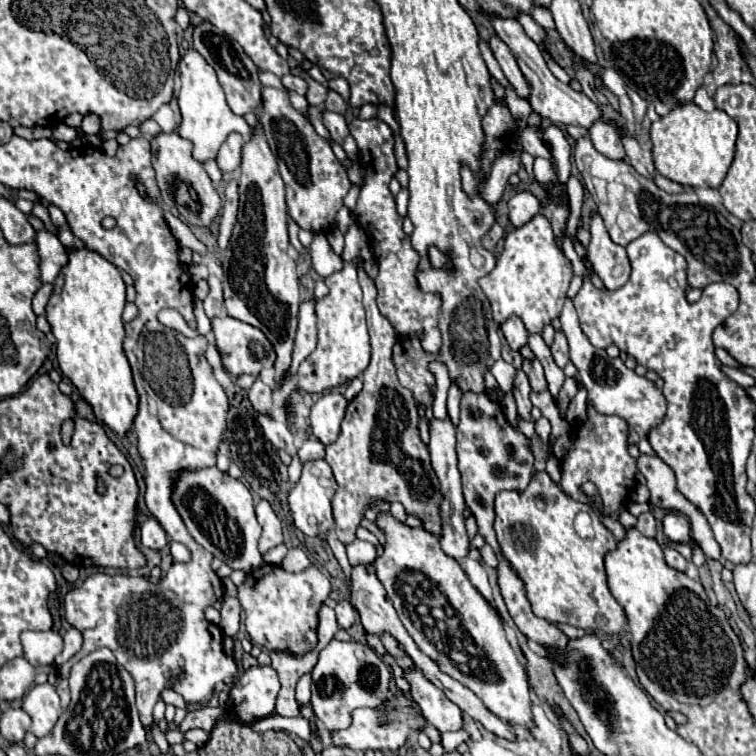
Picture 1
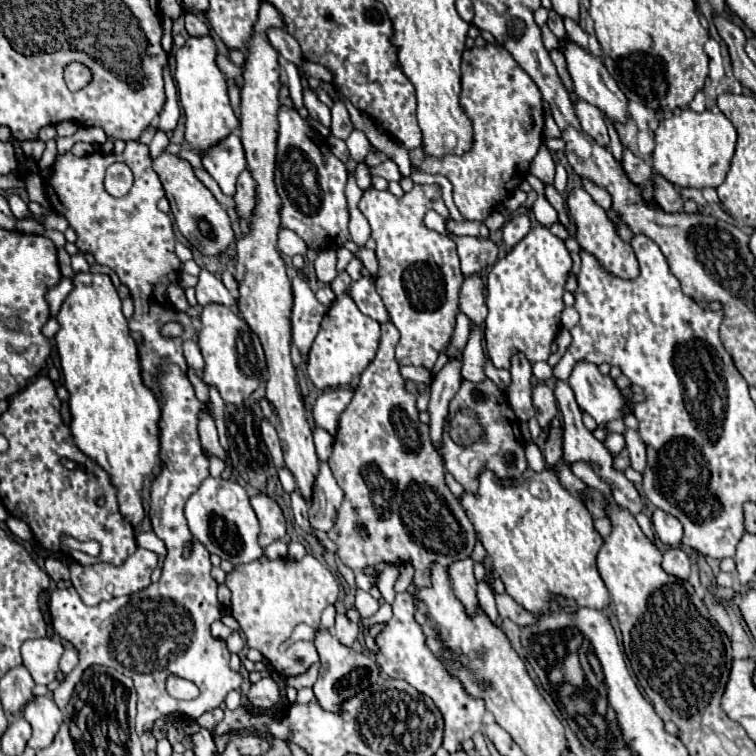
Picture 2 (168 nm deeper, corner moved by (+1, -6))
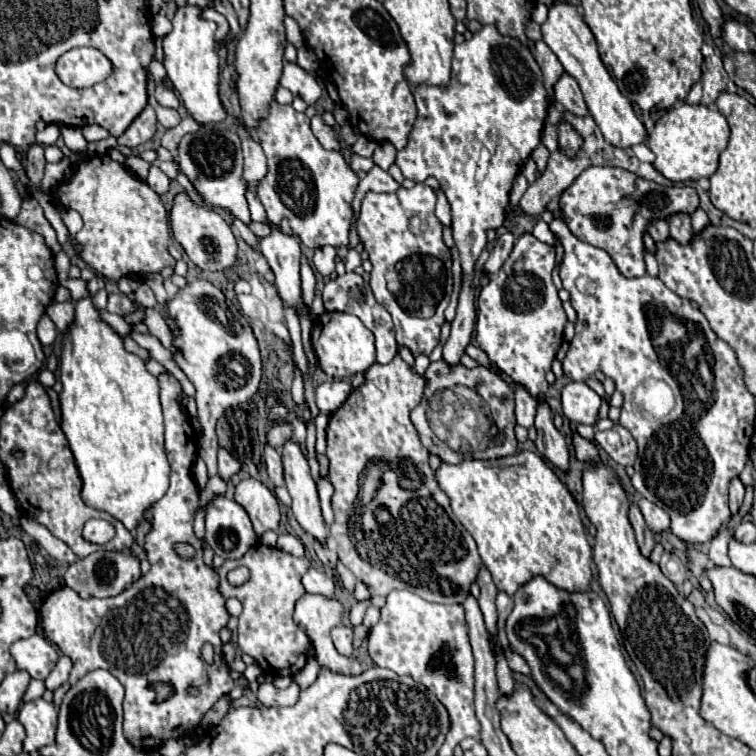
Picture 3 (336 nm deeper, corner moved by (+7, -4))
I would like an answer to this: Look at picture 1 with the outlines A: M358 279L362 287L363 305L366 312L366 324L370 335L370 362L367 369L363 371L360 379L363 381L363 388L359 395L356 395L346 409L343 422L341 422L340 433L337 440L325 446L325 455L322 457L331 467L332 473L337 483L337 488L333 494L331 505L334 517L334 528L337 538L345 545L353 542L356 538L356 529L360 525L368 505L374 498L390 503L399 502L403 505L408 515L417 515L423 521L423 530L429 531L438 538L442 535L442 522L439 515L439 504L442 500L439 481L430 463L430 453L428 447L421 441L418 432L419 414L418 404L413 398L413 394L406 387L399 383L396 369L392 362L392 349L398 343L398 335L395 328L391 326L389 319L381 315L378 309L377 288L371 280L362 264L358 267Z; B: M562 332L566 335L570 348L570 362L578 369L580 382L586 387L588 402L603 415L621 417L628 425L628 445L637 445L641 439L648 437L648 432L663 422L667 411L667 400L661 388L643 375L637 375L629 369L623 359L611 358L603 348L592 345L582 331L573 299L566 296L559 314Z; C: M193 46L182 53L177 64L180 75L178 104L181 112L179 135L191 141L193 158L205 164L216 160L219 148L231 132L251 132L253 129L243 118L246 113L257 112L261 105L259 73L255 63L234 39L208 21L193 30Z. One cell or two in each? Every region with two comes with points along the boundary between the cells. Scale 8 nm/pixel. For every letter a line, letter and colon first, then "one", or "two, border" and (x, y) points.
A: one
B: one
C: two, border (191, 48), (213, 69), (217, 82), (224, 92), (228, 107), (235, 114), (242, 117)

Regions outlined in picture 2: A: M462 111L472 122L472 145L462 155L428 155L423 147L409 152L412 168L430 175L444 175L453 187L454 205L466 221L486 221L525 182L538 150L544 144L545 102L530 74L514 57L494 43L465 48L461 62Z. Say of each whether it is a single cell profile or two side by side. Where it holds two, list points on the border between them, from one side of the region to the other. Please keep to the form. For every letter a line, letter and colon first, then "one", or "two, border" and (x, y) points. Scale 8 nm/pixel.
A: one

